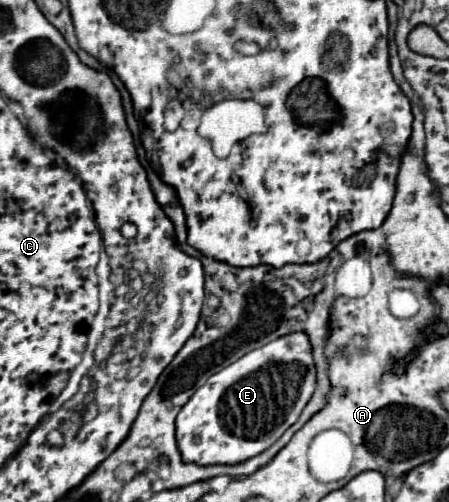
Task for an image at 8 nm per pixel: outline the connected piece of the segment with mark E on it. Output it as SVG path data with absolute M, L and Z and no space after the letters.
M292 332L256 348L212 374L176 416L176 444L184 462L240 464L270 448L300 416L316 386L306 334Z

